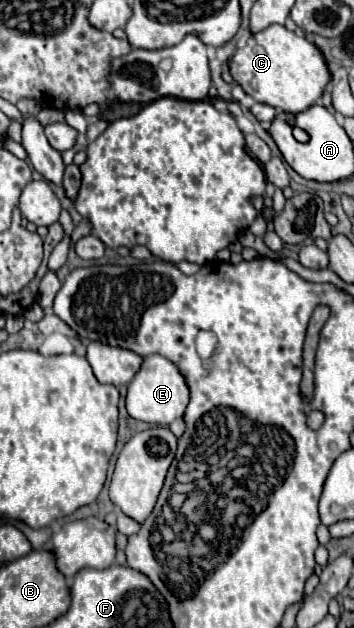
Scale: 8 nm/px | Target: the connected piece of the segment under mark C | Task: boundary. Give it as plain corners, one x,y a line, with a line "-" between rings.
272,24
264,32
250,36
246,46
236,50
230,62
230,74
256,102
290,114
304,112
312,104
318,104
330,82
330,70
316,44
280,24

